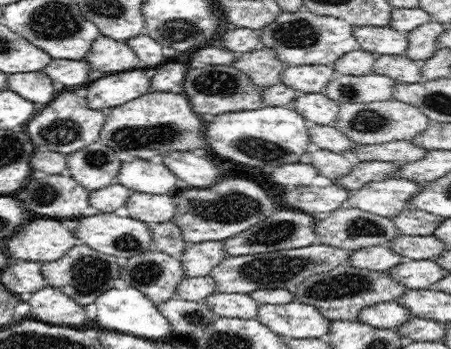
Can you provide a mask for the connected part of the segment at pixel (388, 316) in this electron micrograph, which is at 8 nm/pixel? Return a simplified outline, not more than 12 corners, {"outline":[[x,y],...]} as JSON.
{"outline":[[398,301],[364,307],[358,321],[397,329],[415,316]]}

